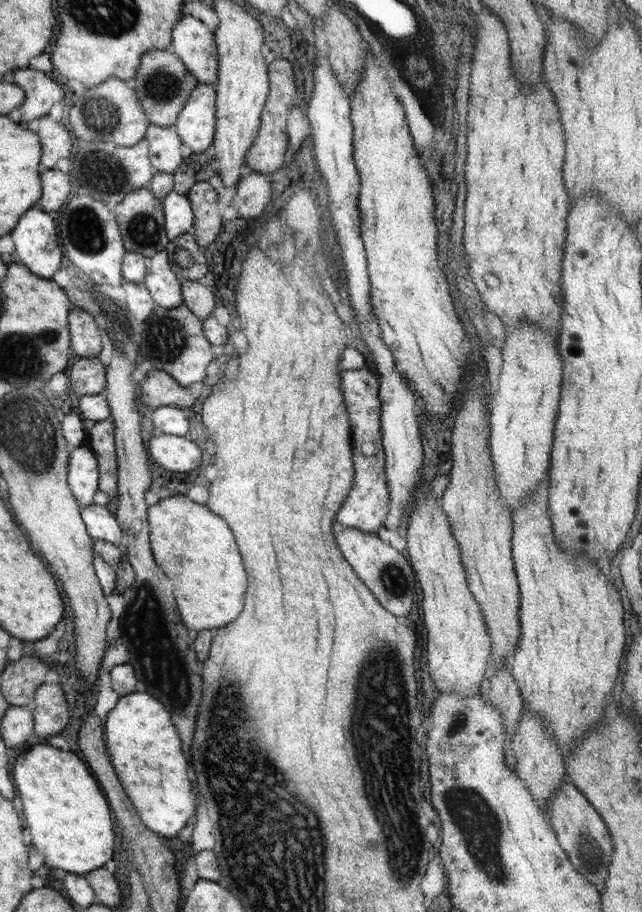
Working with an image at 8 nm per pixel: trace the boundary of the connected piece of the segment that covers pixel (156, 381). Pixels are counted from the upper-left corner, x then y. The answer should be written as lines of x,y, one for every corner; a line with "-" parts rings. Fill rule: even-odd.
154,368
147,372
138,389
140,401
151,409
174,406
186,410
195,402
190,387
180,386
170,374

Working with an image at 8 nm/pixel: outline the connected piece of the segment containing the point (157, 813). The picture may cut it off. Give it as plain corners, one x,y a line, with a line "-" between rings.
130,663
116,665
109,676
111,687
121,697
106,718
108,752
142,822
168,840
178,836
178,832
194,816
192,784
186,776
186,760
182,756
180,737
164,705
150,694
136,690
138,680

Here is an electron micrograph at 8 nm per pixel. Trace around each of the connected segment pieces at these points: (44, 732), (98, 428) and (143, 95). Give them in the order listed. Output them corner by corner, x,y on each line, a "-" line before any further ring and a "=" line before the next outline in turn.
42,683
34,691
31,709
36,738
61,734
70,718
66,696
59,683
=
112,419
95,422
87,429
87,445
96,455
99,464
99,490
105,492
110,500
117,494
117,452
115,426
=
171,49
149,50
142,55
137,73
130,84
149,122
156,126
172,127
186,100
190,98
190,93
199,84
199,80
190,73

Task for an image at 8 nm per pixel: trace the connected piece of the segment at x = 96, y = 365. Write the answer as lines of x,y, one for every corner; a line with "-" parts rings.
98,357
74,358
68,380
79,397
100,394
107,385
106,369

